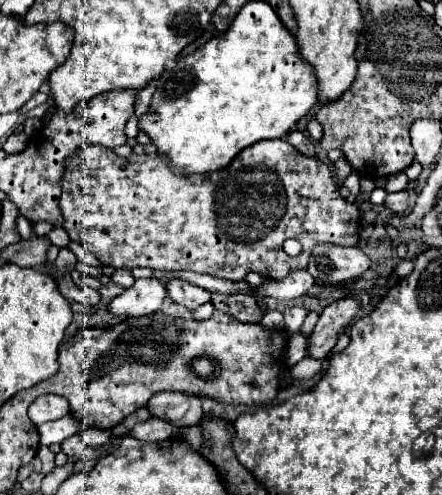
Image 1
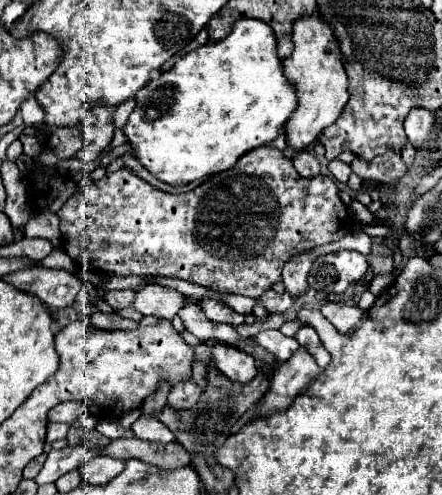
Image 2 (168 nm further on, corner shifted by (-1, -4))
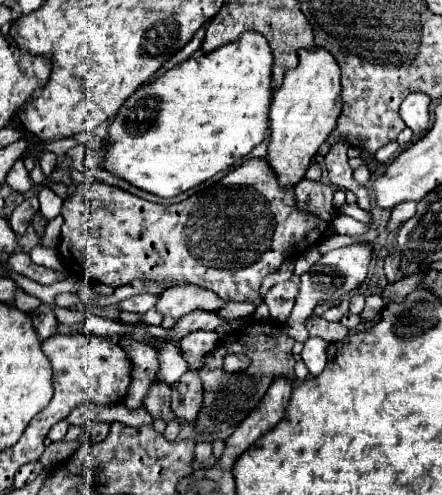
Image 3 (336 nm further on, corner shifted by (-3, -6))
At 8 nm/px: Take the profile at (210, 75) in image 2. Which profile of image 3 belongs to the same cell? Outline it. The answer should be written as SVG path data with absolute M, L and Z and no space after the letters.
M244 32L240 40L224 44L200 58L192 56L160 78L142 84L124 102L108 128L110 146L104 168L134 186L164 198L186 192L234 166L268 136L272 92L272 50L268 48L268 40L258 32Z

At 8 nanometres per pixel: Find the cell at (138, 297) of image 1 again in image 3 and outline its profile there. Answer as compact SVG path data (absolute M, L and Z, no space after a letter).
M178 284L178 286L172 286L172 288L164 290L162 294L158 294L158 302L154 308L162 316L172 316L174 320L178 320L180 316L184 316L196 308L220 310L224 304L226 304L226 300L216 296L212 290L192 286L192 284Z

